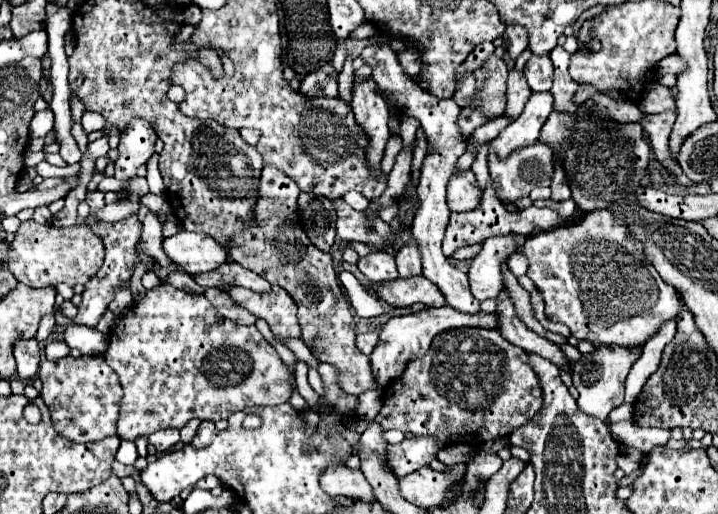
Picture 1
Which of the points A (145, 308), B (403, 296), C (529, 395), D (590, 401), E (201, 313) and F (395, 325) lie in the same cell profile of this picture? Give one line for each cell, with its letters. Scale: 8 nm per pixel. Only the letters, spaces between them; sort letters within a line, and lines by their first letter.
A E
B
C
D
F

